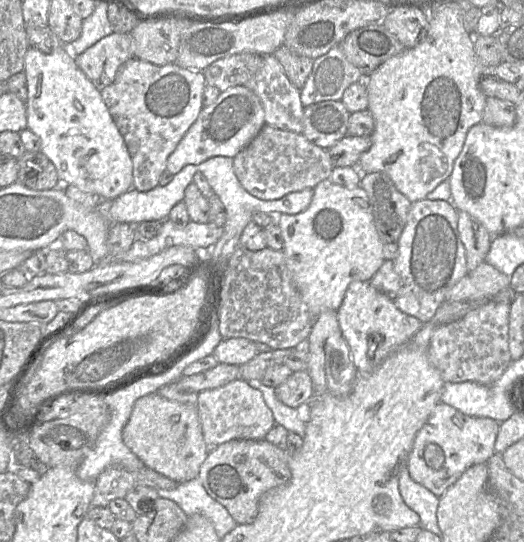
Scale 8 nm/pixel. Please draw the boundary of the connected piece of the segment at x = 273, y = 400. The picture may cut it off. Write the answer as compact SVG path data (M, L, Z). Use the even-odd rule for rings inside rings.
M246 380L248 385L262 393L264 401L273 414L276 424L294 432L302 438L306 432L306 423L298 418L297 408L291 408L283 404L276 396L275 389L264 385L261 380Z

